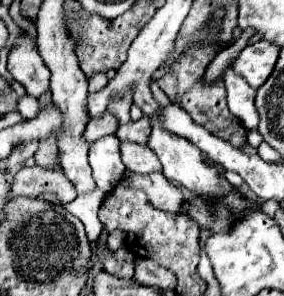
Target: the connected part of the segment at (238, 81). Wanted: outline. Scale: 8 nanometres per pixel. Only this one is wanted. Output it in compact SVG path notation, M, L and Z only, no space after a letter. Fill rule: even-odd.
M229 67L229 71L223 77L223 83L227 87L227 105L229 111L241 119L241 123L249 129L257 127L259 123L259 115L255 111L253 99L255 99L255 89L249 87L245 83L245 79L241 79L239 75L235 75Z

